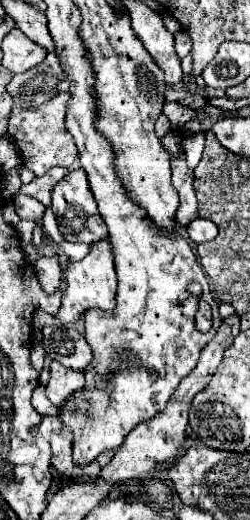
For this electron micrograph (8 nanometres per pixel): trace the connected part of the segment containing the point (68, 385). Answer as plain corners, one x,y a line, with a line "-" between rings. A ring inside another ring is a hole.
60,362
50,364
50,380
46,384
46,396
54,406
62,406
62,402
74,392
84,388
84,374
72,368
64,368

